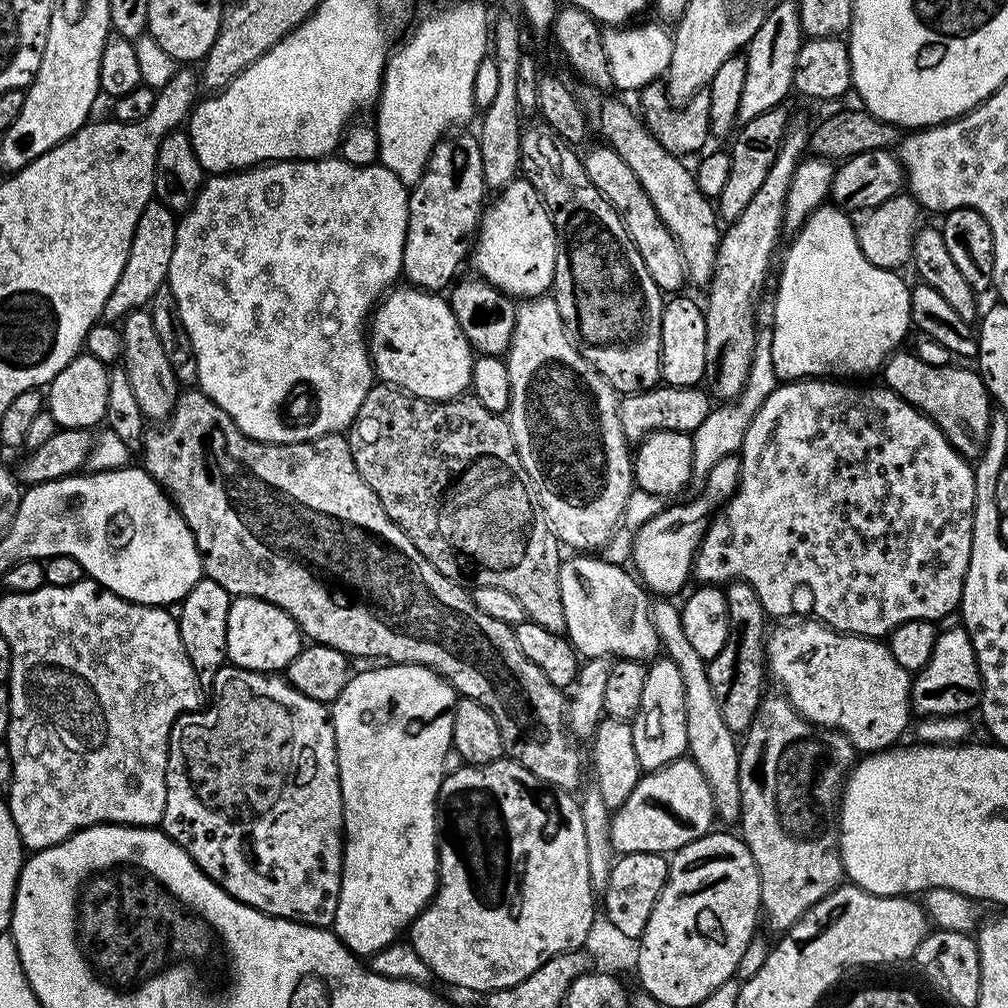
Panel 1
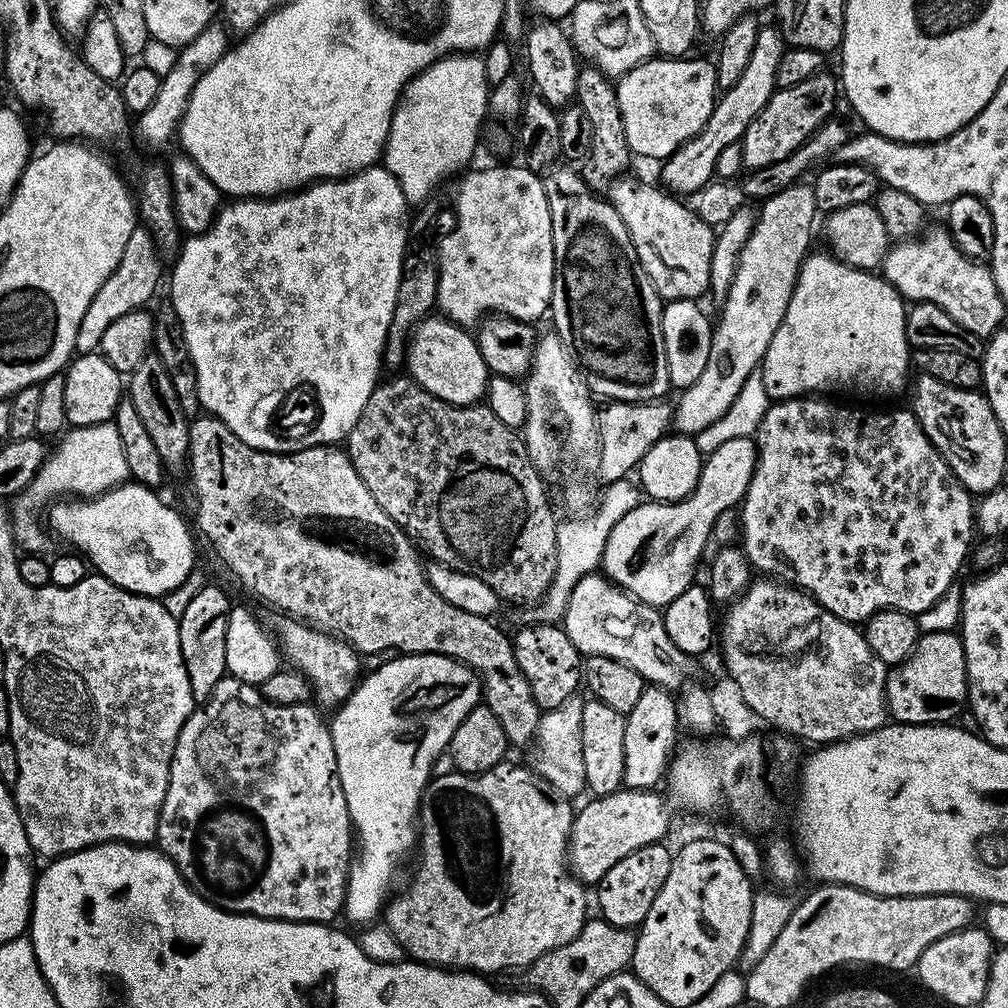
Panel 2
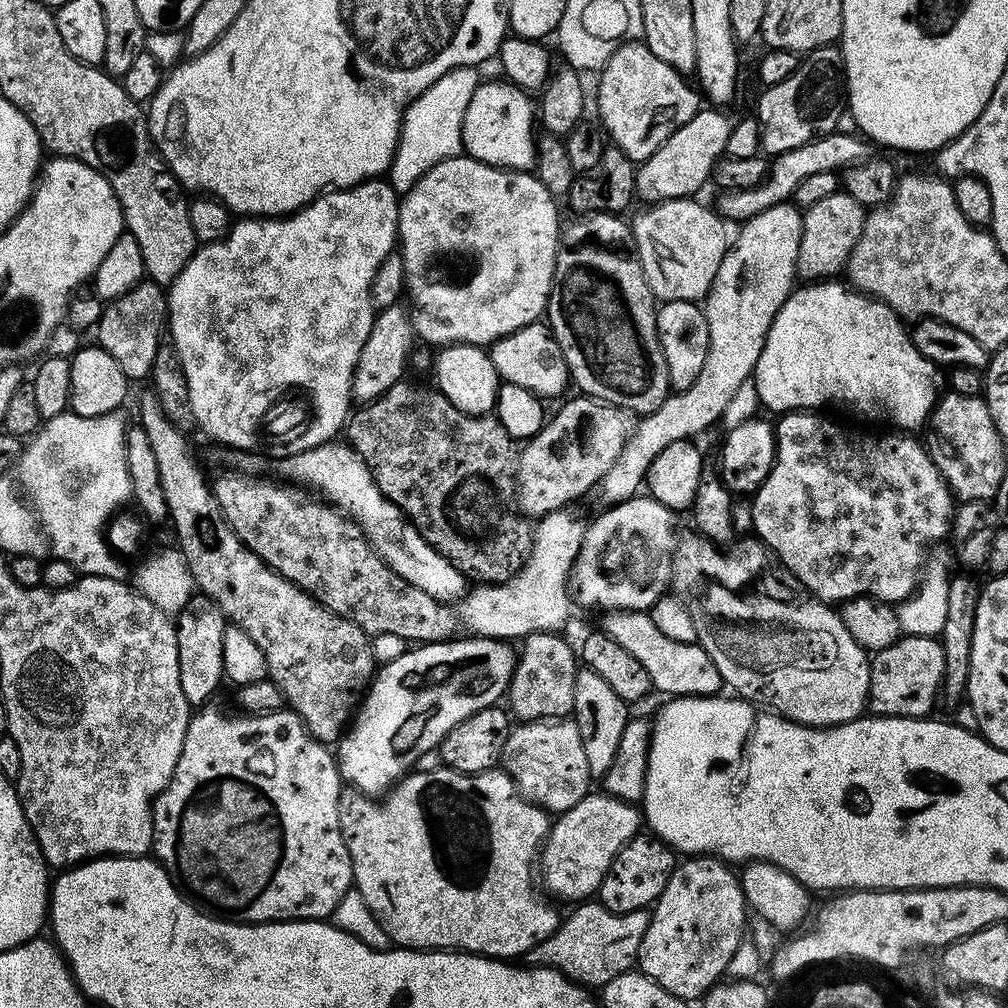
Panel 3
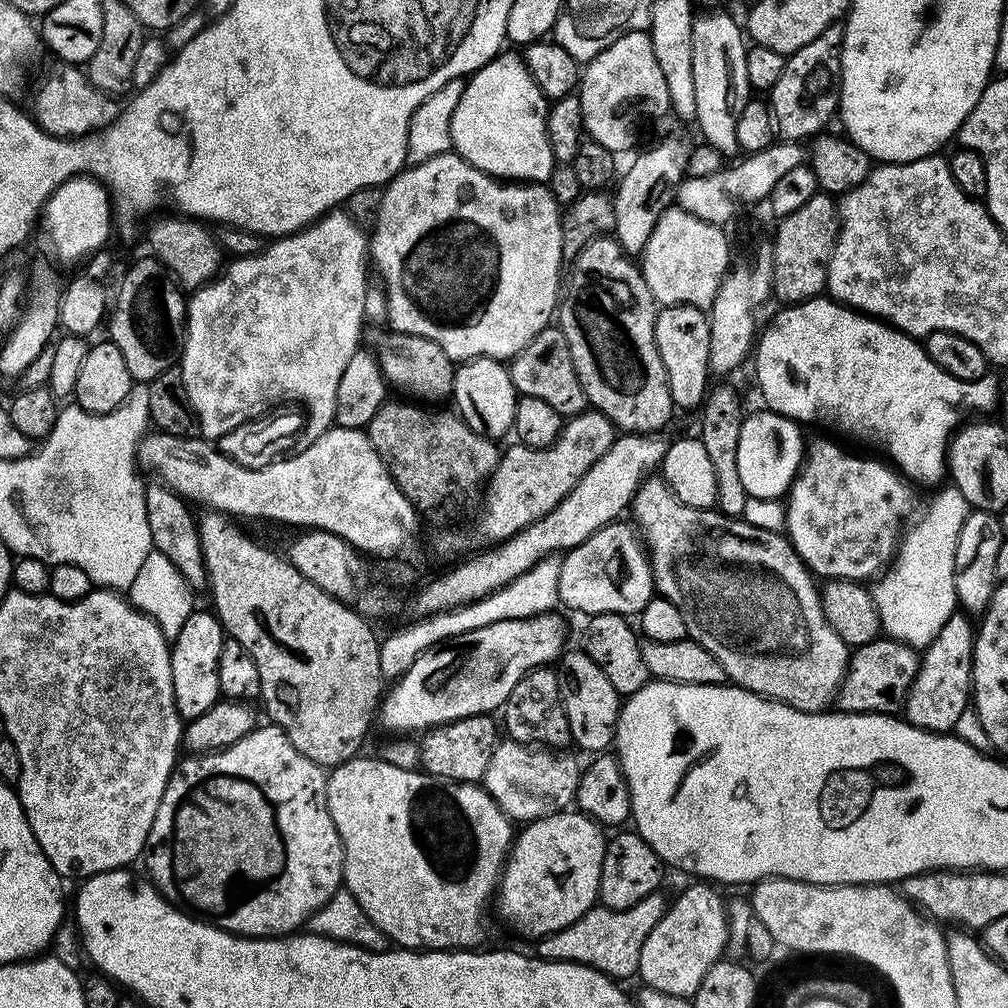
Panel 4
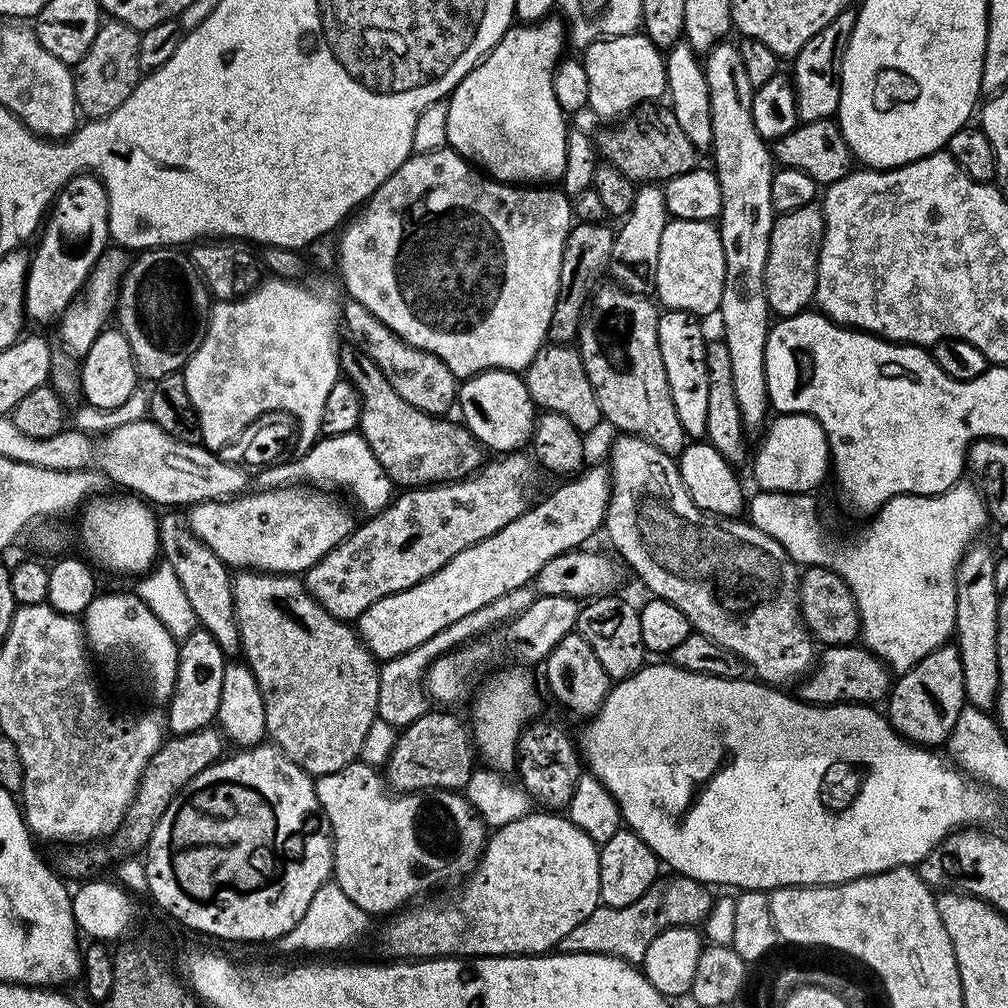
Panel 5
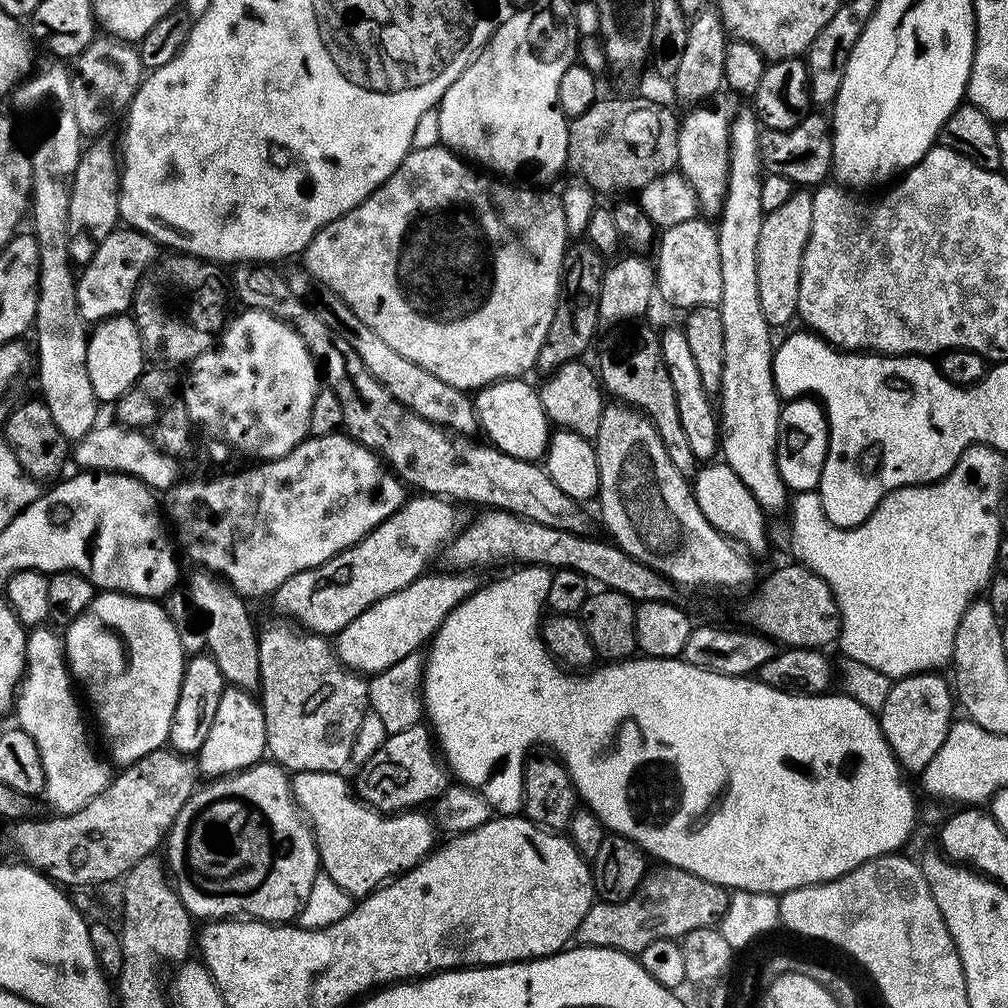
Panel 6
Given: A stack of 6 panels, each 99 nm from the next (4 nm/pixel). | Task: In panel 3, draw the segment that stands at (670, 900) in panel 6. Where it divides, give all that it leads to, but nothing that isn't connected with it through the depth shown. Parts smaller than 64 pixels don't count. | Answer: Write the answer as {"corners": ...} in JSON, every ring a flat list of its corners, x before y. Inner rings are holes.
{"corners":[[580,902,573,908,576,909,569,916,561,919,554,935,538,942,538,946,522,957,523,963,533,968,554,968,589,990,603,989,605,984,618,978,618,974,629,971,637,963,649,913,634,910,630,914,618,914,599,902]]}

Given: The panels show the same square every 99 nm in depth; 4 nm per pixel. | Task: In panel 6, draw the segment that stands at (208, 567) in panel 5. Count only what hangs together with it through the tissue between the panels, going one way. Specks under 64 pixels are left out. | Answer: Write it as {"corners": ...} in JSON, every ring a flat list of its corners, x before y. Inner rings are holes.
{"corners":[[192,571,196,572,188,576,186,595,202,625,207,655,212,656,214,662,218,662,218,670,222,670,222,678,231,687,255,693,260,687,260,667,258,666,260,637,257,625,252,625,252,616,248,613,249,601,240,593,235,592,215,572]]}

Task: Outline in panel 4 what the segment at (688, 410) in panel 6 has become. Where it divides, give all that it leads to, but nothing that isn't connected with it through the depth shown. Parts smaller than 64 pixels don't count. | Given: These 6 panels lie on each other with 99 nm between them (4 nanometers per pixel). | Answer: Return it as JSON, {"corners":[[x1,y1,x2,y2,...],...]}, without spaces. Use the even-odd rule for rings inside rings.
{"corners":[[669,304,661,307,654,322,654,338,658,354,662,354,662,366,666,366,666,378,670,386,670,398,677,409,699,409,710,391,708,376,710,369,709,313,703,308,689,304]]}

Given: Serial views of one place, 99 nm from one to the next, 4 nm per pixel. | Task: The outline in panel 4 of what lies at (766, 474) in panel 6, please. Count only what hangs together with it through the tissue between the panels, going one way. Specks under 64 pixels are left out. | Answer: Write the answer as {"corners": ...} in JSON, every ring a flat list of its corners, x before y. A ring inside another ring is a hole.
{"corners":[[704,12,692,22,694,98,698,105,695,127,700,127,703,143,714,146,724,157,732,158,740,143,740,115,746,110,754,90,746,75,746,32,728,12]]}

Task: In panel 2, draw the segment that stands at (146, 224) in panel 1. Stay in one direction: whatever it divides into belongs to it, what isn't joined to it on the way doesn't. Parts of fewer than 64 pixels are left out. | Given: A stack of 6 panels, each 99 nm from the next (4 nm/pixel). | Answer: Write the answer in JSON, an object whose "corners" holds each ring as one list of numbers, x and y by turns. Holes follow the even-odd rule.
{"corners":[[143,226,136,227,134,234,130,234,126,241,126,250,122,250,122,258,118,258,118,266,114,266,114,274,110,274,110,278,106,278,106,282,98,286,98,294,94,294,90,306,86,306,82,326,78,326,77,353,96,352,102,342,102,334,106,334,106,329,117,318,148,306,156,287,160,284,160,263,162,257,150,230]]}

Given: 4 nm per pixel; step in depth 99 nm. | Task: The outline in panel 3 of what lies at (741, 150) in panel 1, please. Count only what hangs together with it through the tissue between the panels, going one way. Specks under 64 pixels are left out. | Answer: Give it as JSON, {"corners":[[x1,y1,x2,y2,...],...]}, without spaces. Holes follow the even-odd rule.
{"corners":[[836,46,815,48,801,59,786,82,764,88,761,93,754,115,760,121,760,147,769,157,784,155,806,146,806,142,829,136,841,127,840,119,846,116,843,51]]}

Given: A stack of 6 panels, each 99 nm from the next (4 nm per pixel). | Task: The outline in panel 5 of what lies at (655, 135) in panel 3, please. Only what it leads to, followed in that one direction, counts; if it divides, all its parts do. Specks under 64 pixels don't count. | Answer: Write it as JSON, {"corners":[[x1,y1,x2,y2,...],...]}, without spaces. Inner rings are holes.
{"corners":[[642,32,591,43,583,49,582,63,589,81,588,108,602,118,619,119,637,104,659,99,667,89,663,53]]}

